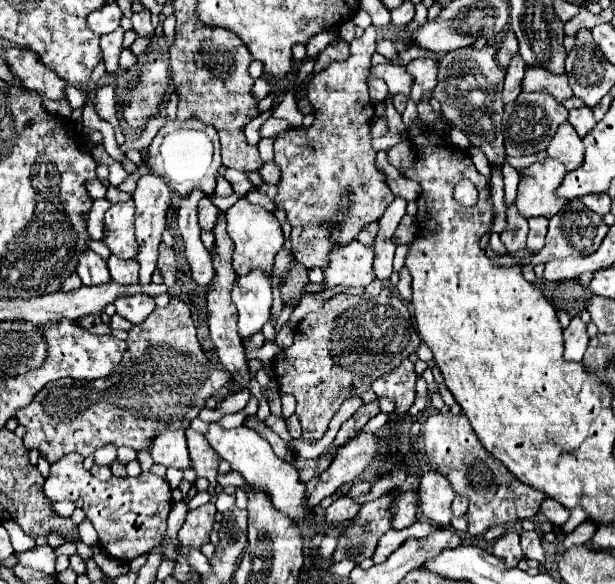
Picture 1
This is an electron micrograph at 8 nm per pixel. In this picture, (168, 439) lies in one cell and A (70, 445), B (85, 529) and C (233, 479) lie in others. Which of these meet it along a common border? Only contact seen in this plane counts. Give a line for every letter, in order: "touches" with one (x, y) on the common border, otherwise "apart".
A: touches (162, 432)
B: apart
C: apart

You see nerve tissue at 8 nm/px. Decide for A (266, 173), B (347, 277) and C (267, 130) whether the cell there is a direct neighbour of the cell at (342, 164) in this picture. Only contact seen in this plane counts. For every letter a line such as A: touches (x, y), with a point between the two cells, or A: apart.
A: touches (278, 169)
B: touches (338, 247)
C: touches (281, 131)

